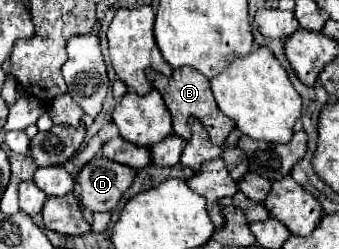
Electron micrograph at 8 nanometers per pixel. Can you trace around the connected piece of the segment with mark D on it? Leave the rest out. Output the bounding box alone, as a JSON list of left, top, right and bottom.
[76,157,134,213]

